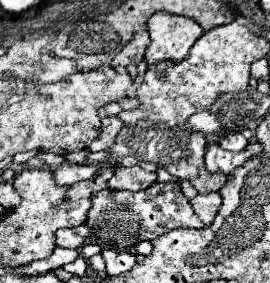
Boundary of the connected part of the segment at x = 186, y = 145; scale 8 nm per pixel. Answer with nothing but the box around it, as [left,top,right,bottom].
[106,121,226,193]

